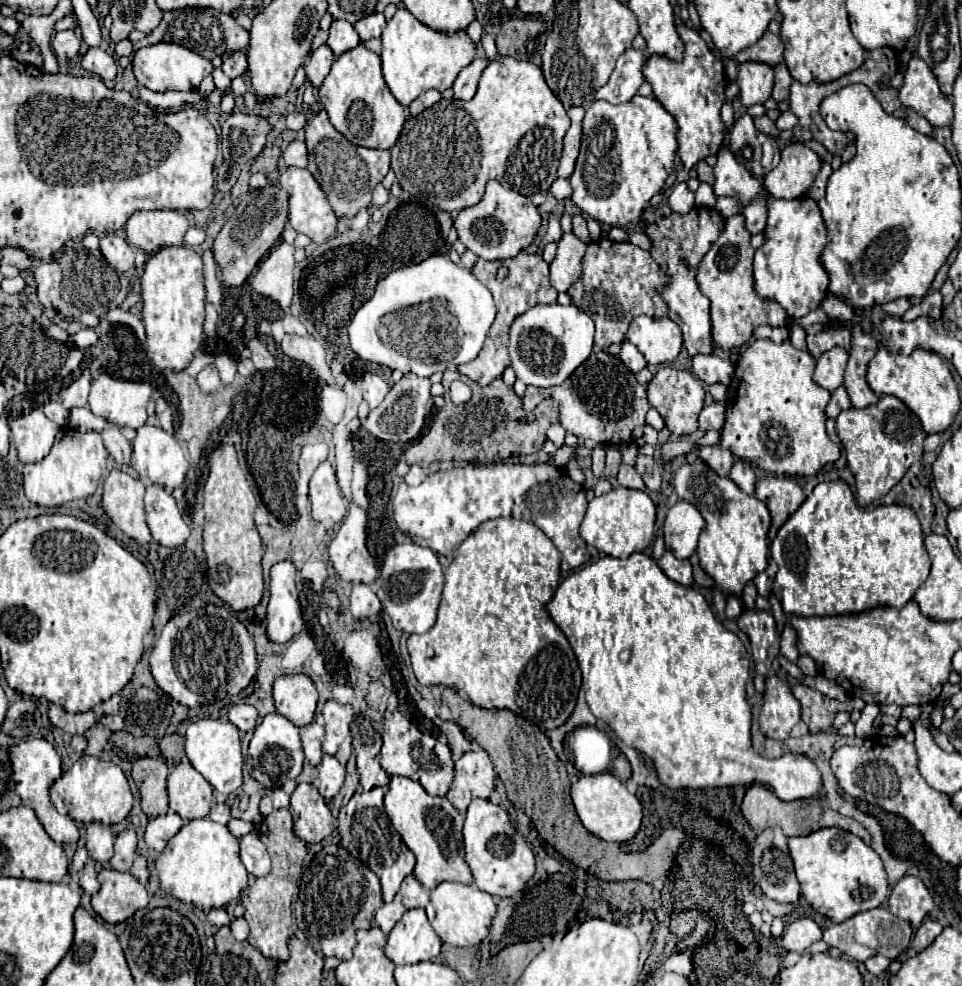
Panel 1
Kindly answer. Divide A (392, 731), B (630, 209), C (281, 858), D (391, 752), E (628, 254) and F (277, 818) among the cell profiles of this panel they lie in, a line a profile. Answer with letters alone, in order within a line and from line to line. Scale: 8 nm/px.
A D
B
C F
E

